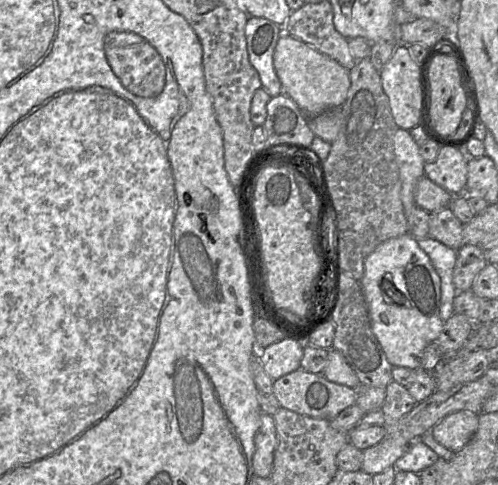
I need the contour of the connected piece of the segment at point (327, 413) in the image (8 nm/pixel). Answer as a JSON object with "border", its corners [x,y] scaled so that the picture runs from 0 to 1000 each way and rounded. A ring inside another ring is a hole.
{"border":[[[604,759],[550,784],[548,808],[562,839],[649,866],[671,864],[687,845],[713,833],[715,827],[715,800],[665,788],[647,771],[631,771]]]}

